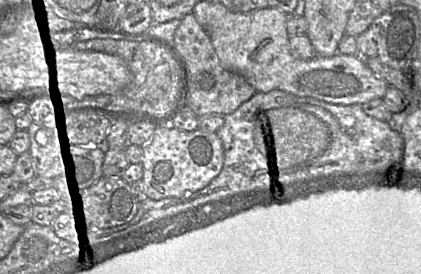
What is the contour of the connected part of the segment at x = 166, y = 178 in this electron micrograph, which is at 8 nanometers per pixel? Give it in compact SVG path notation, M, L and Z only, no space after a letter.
M158 122L152 137L142 147L142 168L148 198L182 197L206 187L221 171L223 147L216 132L184 131L167 122Z

